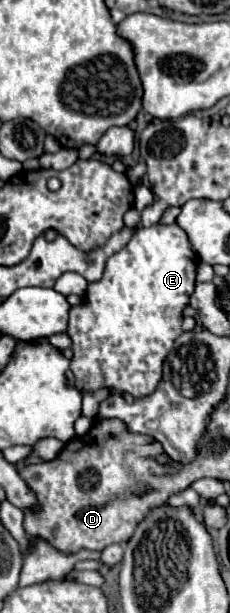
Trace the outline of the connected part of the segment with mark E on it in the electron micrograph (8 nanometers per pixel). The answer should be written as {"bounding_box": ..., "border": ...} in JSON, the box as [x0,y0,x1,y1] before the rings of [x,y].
{"bounding_box":[66,224,196,398],"border":[[[154,224],[150,228],[140,228],[130,244],[108,258],[104,274],[98,282],[90,282],[84,302],[70,308],[70,320],[66,334],[72,340],[72,360],[70,370],[76,378],[76,388],[86,392],[98,392],[108,388],[110,394],[122,396],[132,394],[134,398],[150,396],[162,380],[162,368],[174,340],[182,330],[182,312],[190,304],[196,282],[196,254],[190,248],[188,236],[178,224],[162,226]]]}

